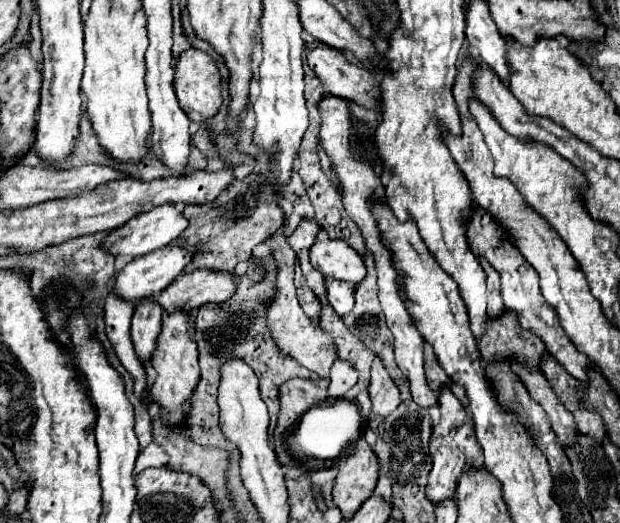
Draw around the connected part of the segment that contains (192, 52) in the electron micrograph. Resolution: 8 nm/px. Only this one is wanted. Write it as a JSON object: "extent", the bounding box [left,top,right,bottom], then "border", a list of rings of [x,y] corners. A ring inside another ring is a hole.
{"extent":[175,49,223,123],"border":[[[189,49],[189,51],[181,53],[179,61],[175,63],[175,91],[177,91],[177,99],[181,103],[181,109],[187,113],[187,117],[191,121],[205,123],[207,119],[215,117],[223,103],[221,73],[219,73],[215,61],[199,49]]]}

